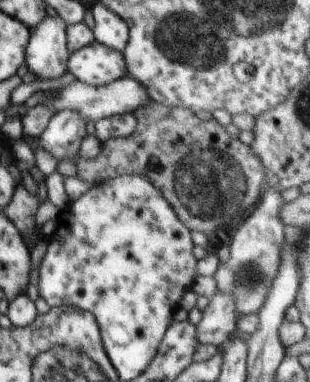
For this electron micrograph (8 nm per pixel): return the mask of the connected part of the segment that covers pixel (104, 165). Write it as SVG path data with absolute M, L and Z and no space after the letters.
M155 101L135 110L133 116L137 120L133 134L102 143L101 152L95 158L79 158L76 163L79 180L103 182L124 174L148 178L190 231L201 230L205 234L221 230L221 226L229 226L233 218L245 218L245 214L255 210L265 184L262 162L249 145L231 136L225 126L215 119L203 121L187 107L169 108Z

